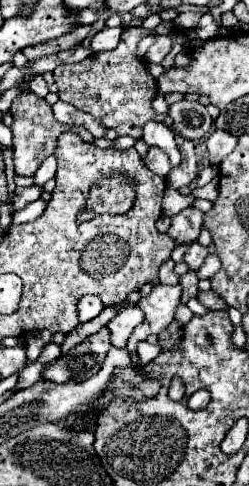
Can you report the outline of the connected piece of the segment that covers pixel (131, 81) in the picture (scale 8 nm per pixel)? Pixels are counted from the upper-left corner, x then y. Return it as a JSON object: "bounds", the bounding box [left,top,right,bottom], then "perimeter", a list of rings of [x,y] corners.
{"bounds":[53,27,169,139],"perimeter":[[[127,27],[121,35],[121,43],[113,51],[91,55],[89,59],[75,65],[61,65],[53,71],[55,83],[59,87],[61,101],[93,115],[105,127],[117,131],[117,135],[129,135],[139,139],[141,127],[147,121],[163,121],[169,125],[167,115],[157,115],[151,109],[151,101],[157,95],[157,83],[147,71],[145,63],[135,55],[139,39],[151,31],[143,27]]]}

